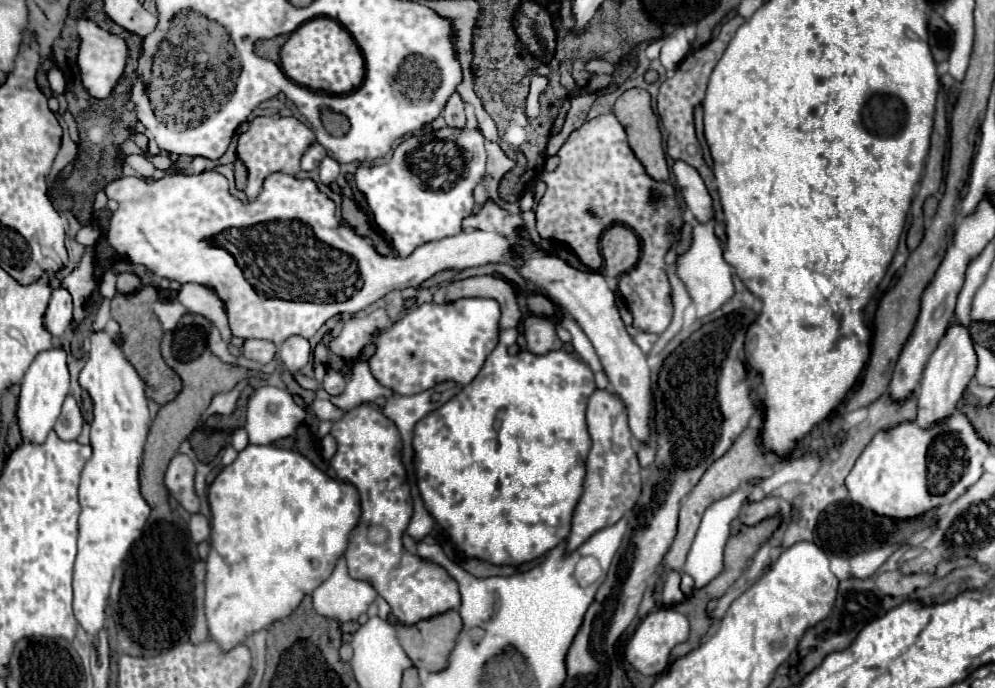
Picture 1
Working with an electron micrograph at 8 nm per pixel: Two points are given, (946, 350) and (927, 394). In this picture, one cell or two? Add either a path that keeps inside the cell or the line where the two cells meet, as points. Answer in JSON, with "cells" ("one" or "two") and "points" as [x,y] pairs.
{"cells":"one","points":[[940,358]]}

